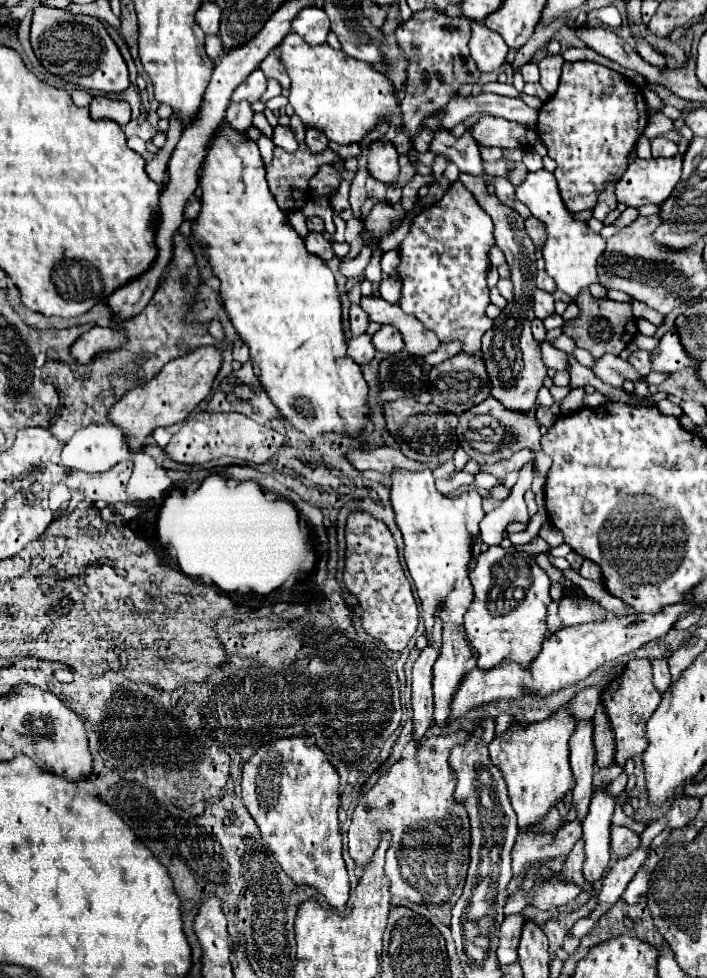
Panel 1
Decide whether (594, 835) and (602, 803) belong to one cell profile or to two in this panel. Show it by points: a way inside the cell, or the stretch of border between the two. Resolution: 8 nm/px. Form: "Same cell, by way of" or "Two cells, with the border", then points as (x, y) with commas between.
Same cell, by way of (602, 819)

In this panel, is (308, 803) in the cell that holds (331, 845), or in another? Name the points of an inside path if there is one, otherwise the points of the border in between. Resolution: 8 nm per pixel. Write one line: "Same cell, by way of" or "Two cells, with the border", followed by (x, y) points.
Same cell, by way of (311, 835)

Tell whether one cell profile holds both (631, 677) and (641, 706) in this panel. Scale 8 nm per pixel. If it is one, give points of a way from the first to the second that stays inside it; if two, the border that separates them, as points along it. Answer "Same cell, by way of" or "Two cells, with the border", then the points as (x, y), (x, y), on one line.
Same cell, by way of (635, 692)

